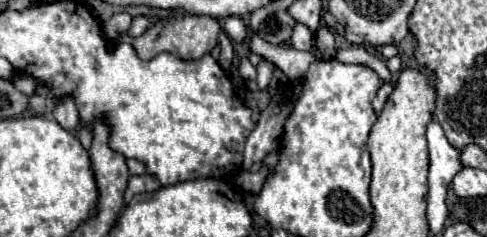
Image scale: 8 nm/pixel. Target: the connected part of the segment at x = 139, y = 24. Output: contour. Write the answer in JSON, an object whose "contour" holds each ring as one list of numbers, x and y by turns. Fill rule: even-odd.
{"contour":[[136,16,136,18,132,20,132,28,128,30,128,34,130,34,130,36,142,36,148,28,150,28,150,20,148,20,146,16]]}

